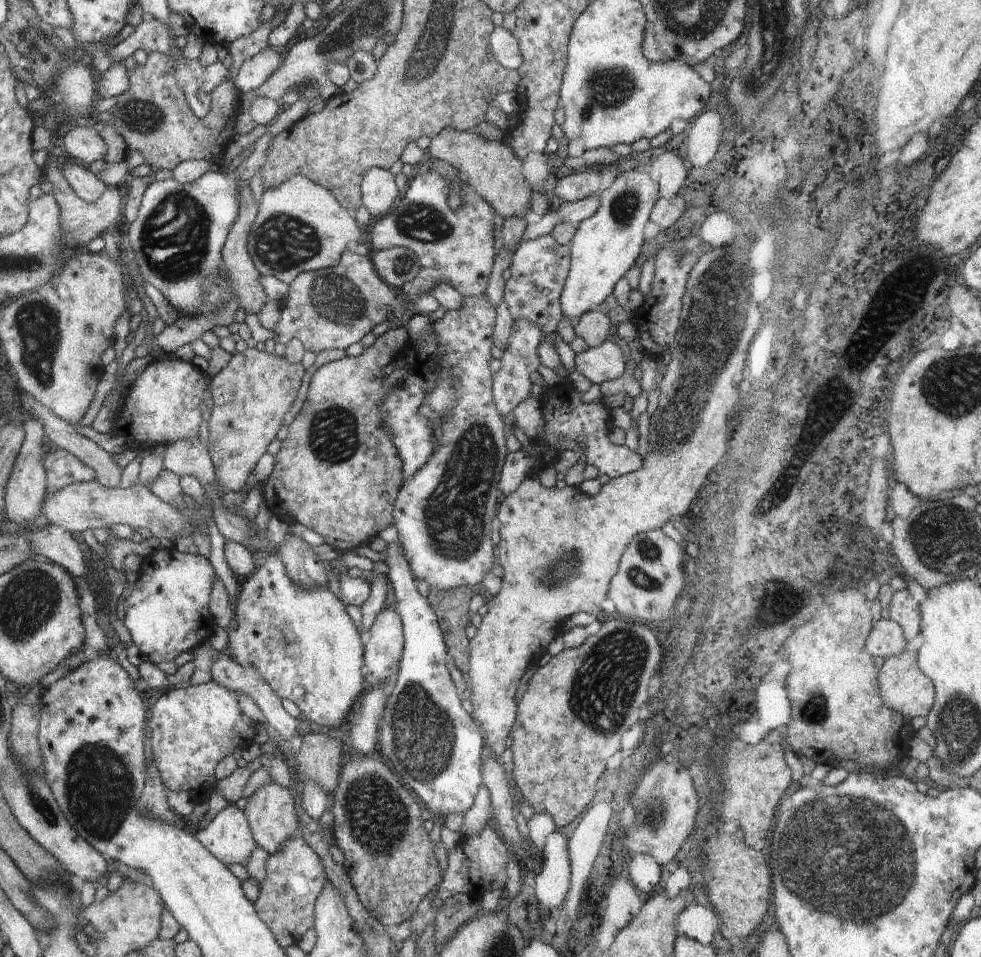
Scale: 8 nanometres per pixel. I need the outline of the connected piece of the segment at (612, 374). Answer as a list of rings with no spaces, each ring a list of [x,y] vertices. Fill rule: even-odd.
[[[610,338],[597,347],[589,347],[588,350],[576,354],[574,362],[575,368],[592,384],[602,384],[606,380],[620,378],[626,370],[620,347],[610,341]]]

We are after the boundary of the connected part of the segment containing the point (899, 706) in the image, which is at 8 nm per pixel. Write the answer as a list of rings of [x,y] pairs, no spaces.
[[[902,651],[902,654],[888,657],[879,672],[879,695],[882,702],[907,720],[914,717],[924,718],[932,708],[935,699],[935,688],[917,665],[917,652]]]

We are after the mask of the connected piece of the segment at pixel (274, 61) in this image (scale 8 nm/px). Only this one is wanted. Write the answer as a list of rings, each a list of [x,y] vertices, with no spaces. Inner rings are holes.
[[[271,46],[244,60],[236,78],[240,92],[245,93],[264,84],[283,62],[280,53]]]

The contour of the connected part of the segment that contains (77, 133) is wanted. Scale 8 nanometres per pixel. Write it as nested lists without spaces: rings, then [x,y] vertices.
[[[97,127],[68,128],[63,131],[63,141],[65,152],[84,166],[94,160],[105,160],[108,145]]]

